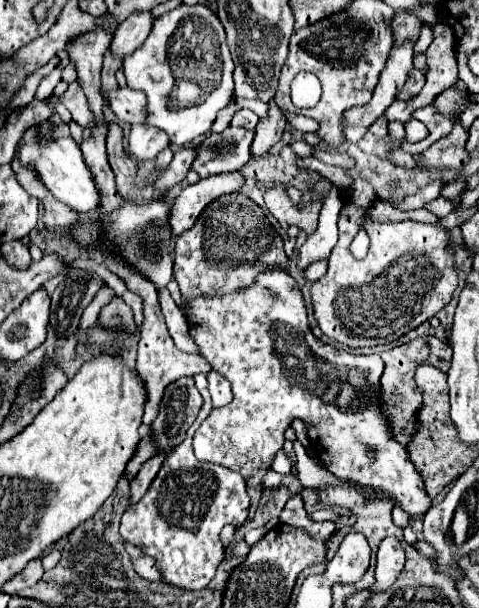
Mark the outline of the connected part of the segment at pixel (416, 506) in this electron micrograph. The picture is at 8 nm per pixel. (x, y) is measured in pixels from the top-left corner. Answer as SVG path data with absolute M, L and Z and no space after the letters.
M266 267L256 275L250 287L236 289L230 295L200 295L190 301L184 299L182 309L190 327L188 333L198 345L200 355L214 367L216 373L230 381L234 395L232 403L214 409L196 431L194 453L200 461L238 471L242 477L252 477L248 485L260 487L262 477L270 469L272 457L283 447L283 428L288 428L292 420L298 418L306 423L308 439L322 465L336 477L386 491L408 515L422 517L430 509L432 501L424 491L422 477L416 473L412 461L408 461L406 449L392 441L388 425L378 413L376 393L380 389L384 361L380 355L352 355L318 341L308 327L306 305L298 283L284 269Z

